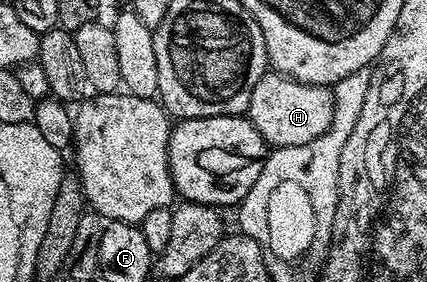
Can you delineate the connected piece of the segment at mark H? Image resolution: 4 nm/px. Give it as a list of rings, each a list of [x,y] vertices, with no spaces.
[[[269,70],[253,86],[253,98],[245,113],[252,126],[261,134],[261,138],[272,149],[289,146],[305,146],[329,130],[335,113],[335,93],[330,87],[321,84],[302,84],[292,76],[281,76]]]

